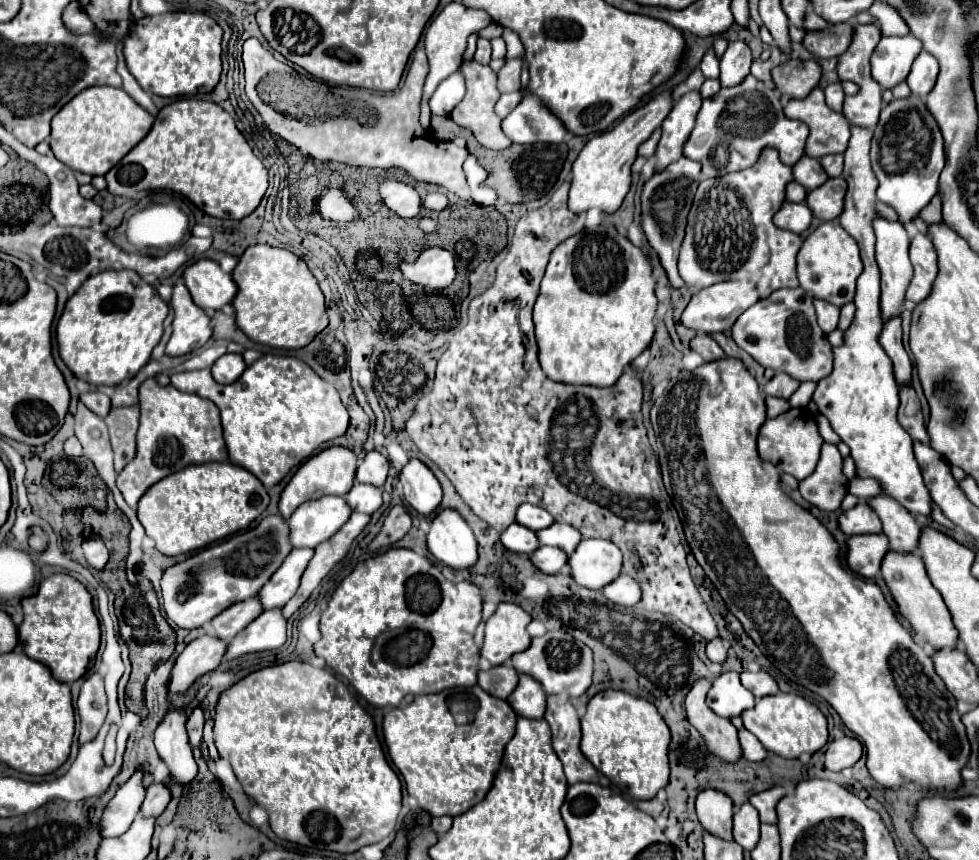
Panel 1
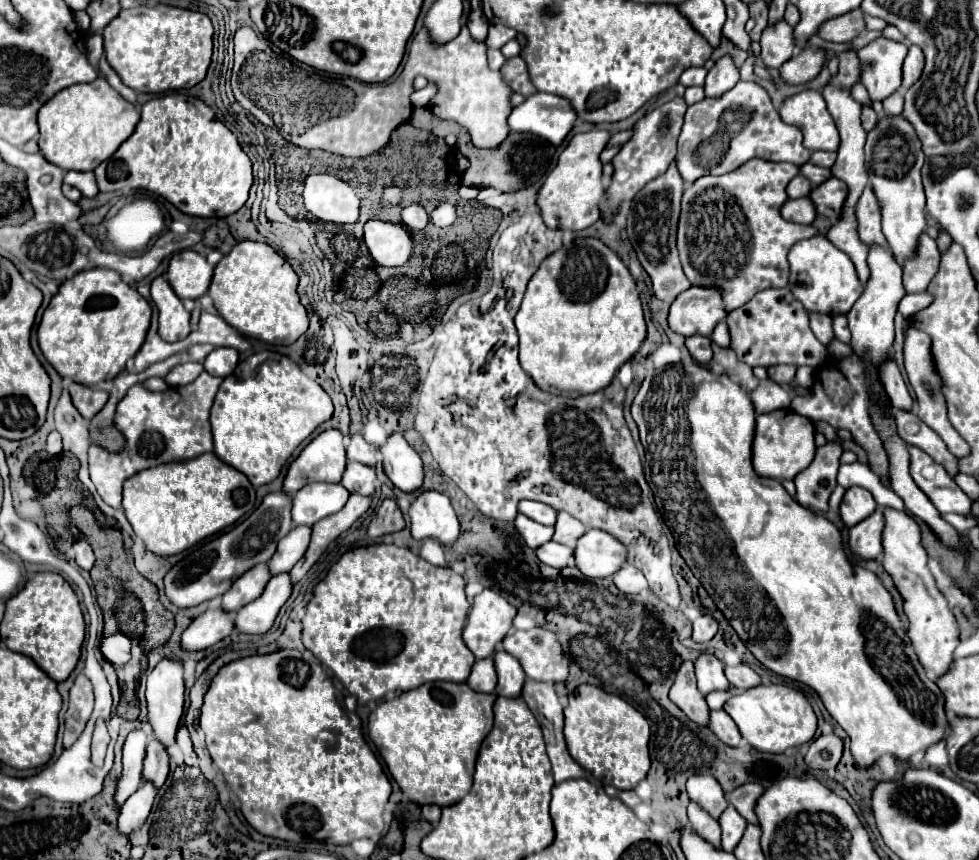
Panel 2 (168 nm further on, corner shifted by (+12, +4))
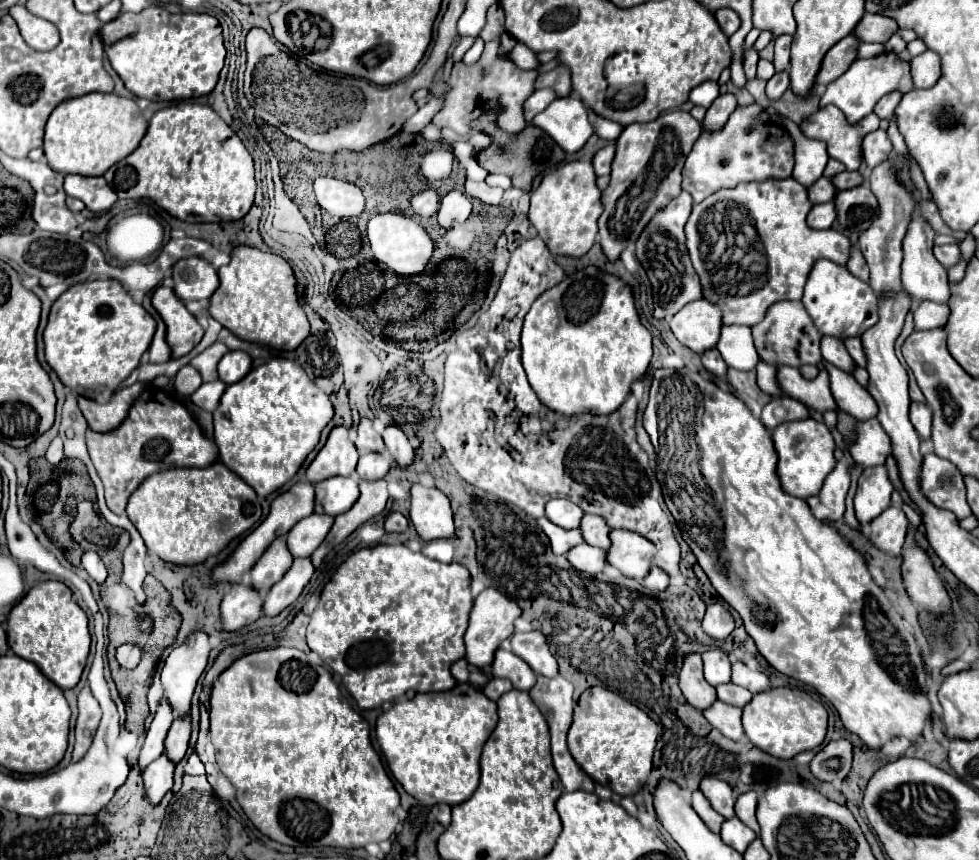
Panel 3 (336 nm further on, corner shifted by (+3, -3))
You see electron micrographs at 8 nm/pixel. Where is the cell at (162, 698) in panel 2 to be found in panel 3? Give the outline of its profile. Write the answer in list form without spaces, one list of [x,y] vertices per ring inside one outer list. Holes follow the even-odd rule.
[[[191,633],[187,641],[173,649],[165,661],[161,683],[165,691],[165,699],[171,709],[185,717],[191,711],[191,697],[197,685],[197,679],[205,671],[209,657],[209,639],[205,633]]]

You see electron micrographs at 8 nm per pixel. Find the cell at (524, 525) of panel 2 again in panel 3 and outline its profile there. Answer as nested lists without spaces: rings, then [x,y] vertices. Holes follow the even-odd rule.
[[[545,517],[537,519],[537,525],[541,525],[543,533],[549,537],[549,541],[551,541],[551,549],[553,549],[555,555],[565,555],[573,545],[583,543],[583,539],[581,539],[581,531],[579,531],[579,529],[571,529],[571,531],[561,529],[561,527],[553,525],[553,523],[551,523],[549,519],[545,519]]]

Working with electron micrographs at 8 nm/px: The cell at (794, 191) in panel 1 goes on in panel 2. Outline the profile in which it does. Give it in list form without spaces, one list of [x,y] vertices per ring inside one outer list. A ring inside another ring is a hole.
[[[798,174],[796,178],[790,180],[788,184],[788,196],[790,198],[802,198],[802,196],[808,196],[812,190],[812,184],[808,182],[808,178],[804,178],[802,174]]]

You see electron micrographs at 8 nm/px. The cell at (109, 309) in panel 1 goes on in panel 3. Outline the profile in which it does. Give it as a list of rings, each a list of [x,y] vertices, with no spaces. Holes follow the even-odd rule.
[[[87,281],[73,285],[53,303],[43,333],[45,359],[65,387],[97,399],[105,391],[115,391],[137,369],[153,333],[155,319],[131,299],[119,281]]]

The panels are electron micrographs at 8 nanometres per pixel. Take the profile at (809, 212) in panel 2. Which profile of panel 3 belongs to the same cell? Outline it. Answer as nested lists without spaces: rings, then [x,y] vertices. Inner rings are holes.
[[[829,201],[829,203],[813,205],[813,209],[807,215],[807,225],[813,229],[829,229],[833,227],[835,219],[837,219],[837,211],[833,201]]]

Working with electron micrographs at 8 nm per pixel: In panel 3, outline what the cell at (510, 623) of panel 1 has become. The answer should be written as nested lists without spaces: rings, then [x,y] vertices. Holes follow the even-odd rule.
[[[485,589],[475,599],[471,617],[469,617],[469,629],[465,633],[465,647],[467,647],[467,661],[477,667],[489,667],[493,661],[493,655],[501,641],[509,639],[515,631],[515,619],[521,617],[521,609],[515,601],[509,601],[505,595],[501,595],[497,589]]]

